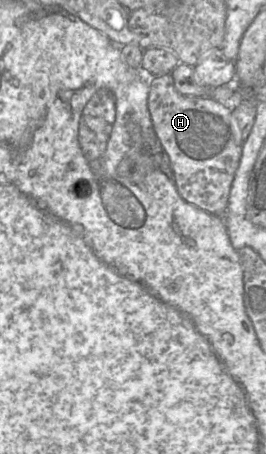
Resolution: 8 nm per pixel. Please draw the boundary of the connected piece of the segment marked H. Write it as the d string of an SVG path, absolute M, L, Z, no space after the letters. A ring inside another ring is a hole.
M171 73L157 76L150 82L148 110L155 133L170 160L181 197L206 212L223 215L242 155L233 110L208 96L180 94Z

